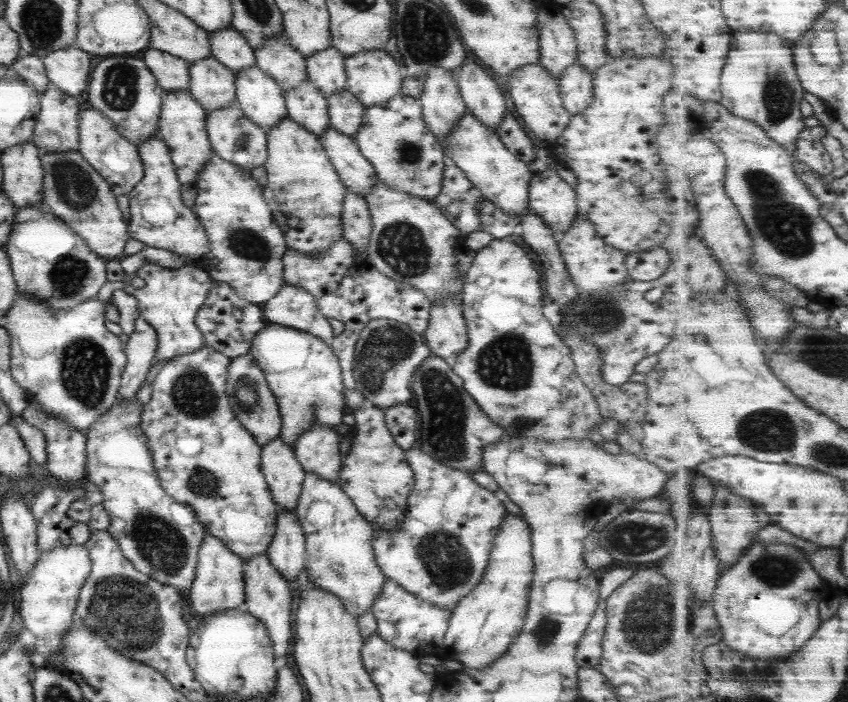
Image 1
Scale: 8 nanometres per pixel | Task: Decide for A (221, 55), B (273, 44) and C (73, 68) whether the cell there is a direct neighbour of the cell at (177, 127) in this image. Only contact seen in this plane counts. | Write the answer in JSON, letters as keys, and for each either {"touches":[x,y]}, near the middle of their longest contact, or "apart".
{"A":"apart","B":"apart","C":"apart"}

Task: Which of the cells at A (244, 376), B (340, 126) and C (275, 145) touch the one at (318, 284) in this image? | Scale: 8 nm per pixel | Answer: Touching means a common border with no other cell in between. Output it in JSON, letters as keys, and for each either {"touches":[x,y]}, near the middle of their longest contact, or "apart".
{"A":"apart","B":"apart","C":{"touches":[313,251]}}

